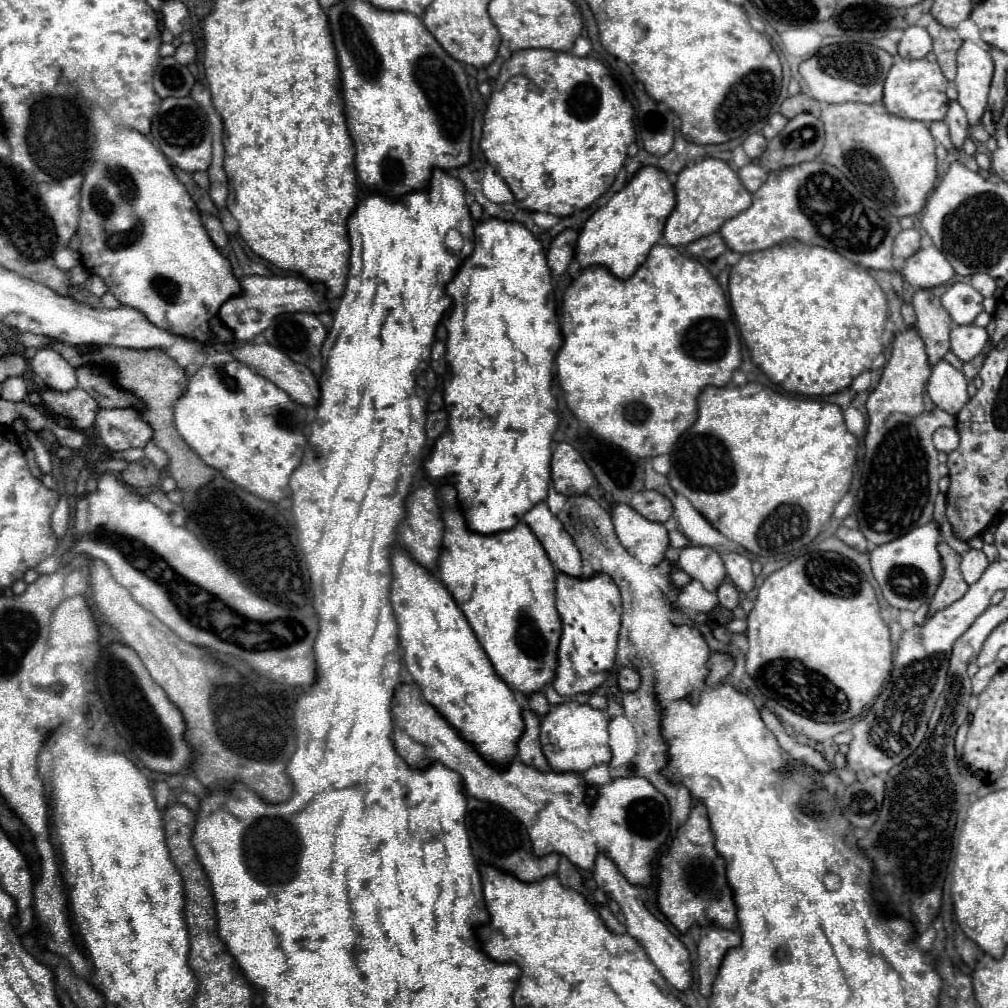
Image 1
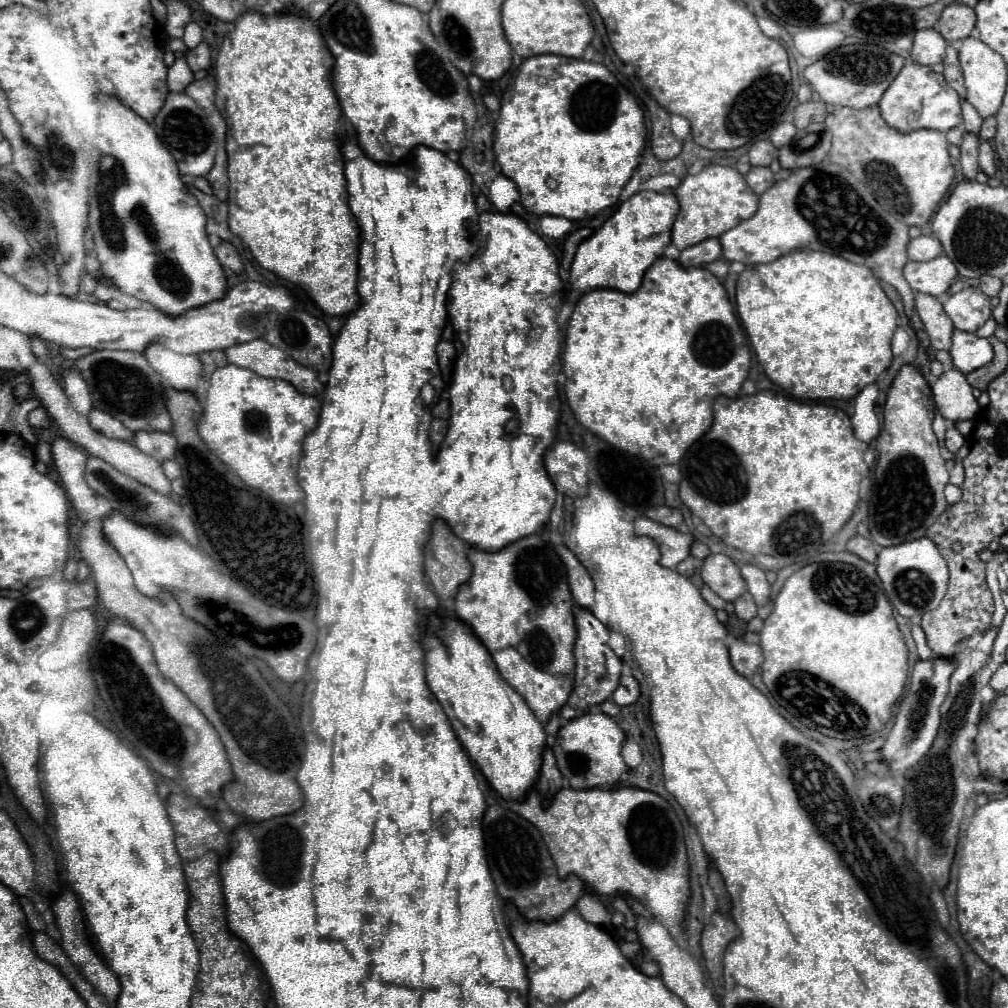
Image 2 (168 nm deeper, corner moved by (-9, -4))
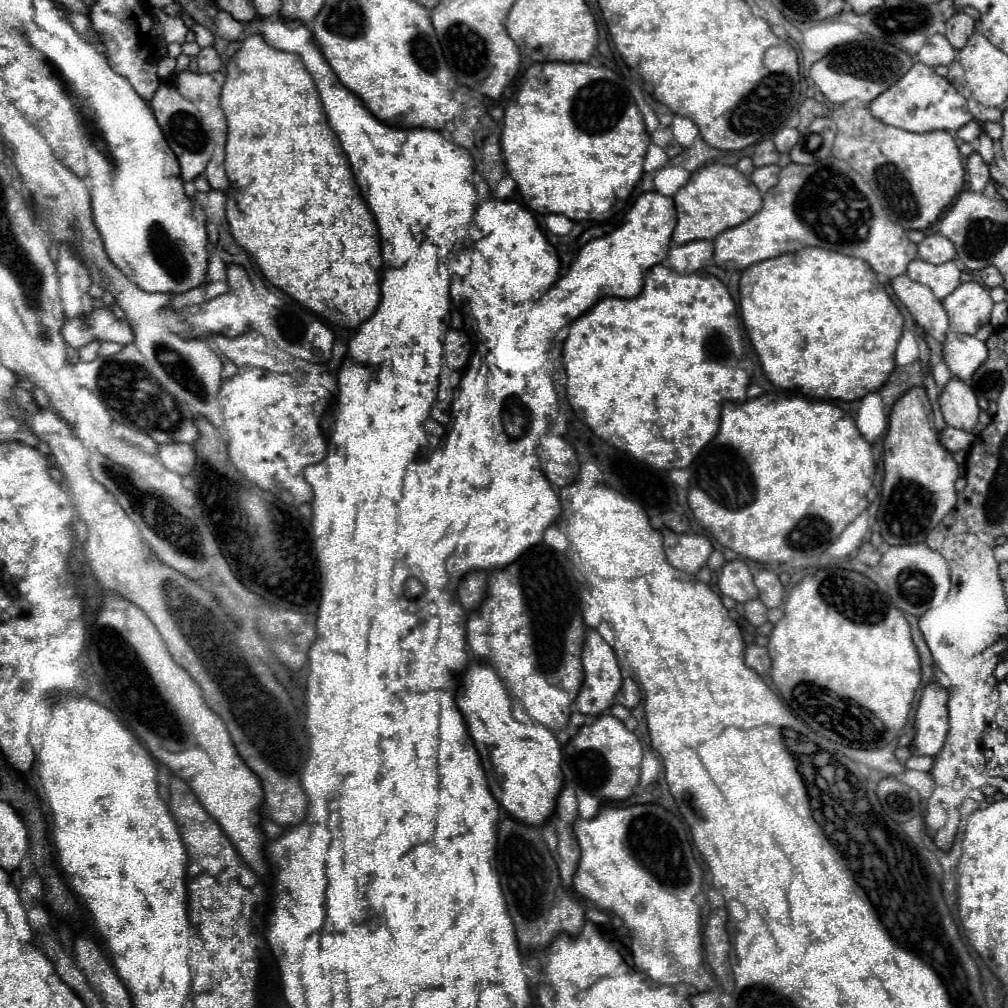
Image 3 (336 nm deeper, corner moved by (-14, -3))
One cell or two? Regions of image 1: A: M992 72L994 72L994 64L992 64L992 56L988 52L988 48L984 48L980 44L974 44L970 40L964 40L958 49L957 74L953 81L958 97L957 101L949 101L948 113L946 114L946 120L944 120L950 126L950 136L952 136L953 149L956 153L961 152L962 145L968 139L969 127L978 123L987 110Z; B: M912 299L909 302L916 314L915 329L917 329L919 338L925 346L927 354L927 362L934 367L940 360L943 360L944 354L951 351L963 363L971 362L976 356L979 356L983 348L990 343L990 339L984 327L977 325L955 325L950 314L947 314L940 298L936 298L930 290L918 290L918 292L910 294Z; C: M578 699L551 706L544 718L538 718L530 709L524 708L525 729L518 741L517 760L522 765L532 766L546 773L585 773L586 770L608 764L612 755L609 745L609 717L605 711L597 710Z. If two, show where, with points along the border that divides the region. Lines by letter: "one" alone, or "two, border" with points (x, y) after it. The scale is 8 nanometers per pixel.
A: two, border (957, 101), (964, 113), (970, 125)
B: two, border (954, 324), (949, 329), (950, 350)
C: two, border (541, 719), (538, 739), (543, 756), (551, 770)

